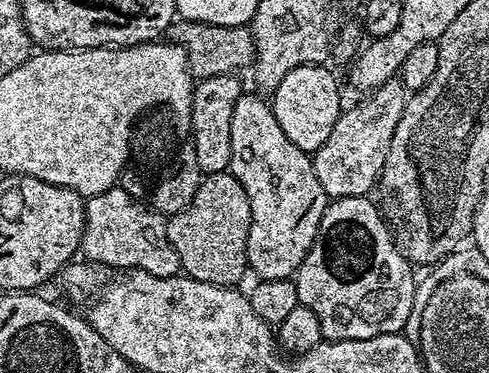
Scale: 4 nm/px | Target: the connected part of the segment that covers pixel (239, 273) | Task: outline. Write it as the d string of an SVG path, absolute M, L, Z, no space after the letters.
M229 171L205 175L195 197L191 197L191 205L168 216L165 228L175 253L179 253L181 271L190 279L198 279L220 287L231 287L240 284L240 279L247 275L247 233L251 229L251 201L247 201L243 185L239 185L237 178Z

